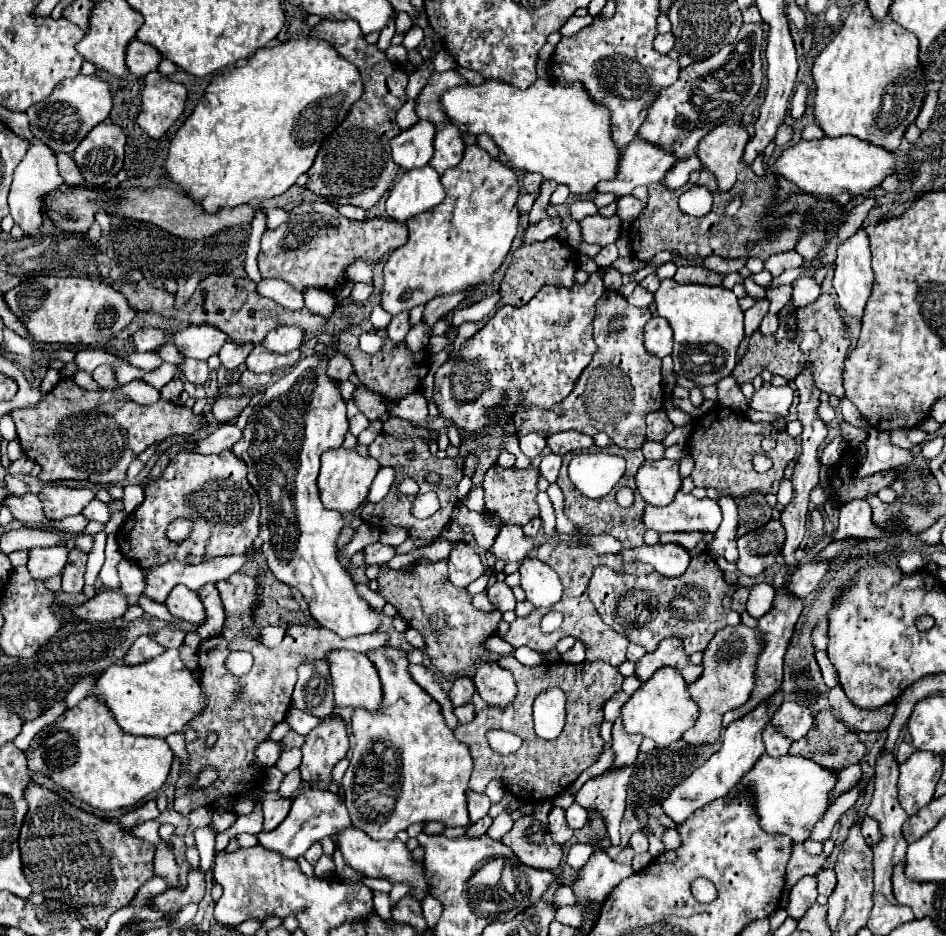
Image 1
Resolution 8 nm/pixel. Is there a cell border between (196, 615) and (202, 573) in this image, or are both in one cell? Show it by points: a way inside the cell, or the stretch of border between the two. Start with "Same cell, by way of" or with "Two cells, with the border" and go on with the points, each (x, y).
Two cells, with the border (165, 604), (168, 595), (172, 592), (172, 589), (175, 589), (178, 585), (185, 585), (185, 588), (190, 589), (190, 591), (198, 592)

